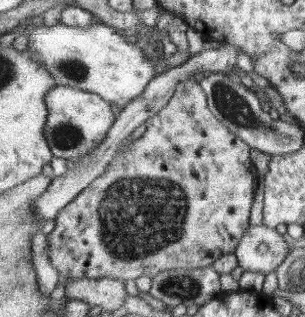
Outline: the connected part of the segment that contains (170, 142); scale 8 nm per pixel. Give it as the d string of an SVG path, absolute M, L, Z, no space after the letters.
M192 78L178 83L174 96L168 101L168 105L162 108L156 116L148 119L145 124L147 128L141 137L134 141L132 147L122 150L116 154L112 162L106 167L102 176L96 178L86 190L83 190L74 201L64 207L58 217L52 232L48 234L50 239L50 259L52 264L58 269L62 278L69 277L88 279L99 279L104 277L136 280L140 276L150 278L174 269L198 269L213 265L222 255L236 252L236 247L242 241L242 235L250 227L250 210L254 204L254 183L258 178L256 168L250 160L251 146L247 141L242 140L236 133L232 132L224 123L220 122L208 104L208 96L198 78Z

